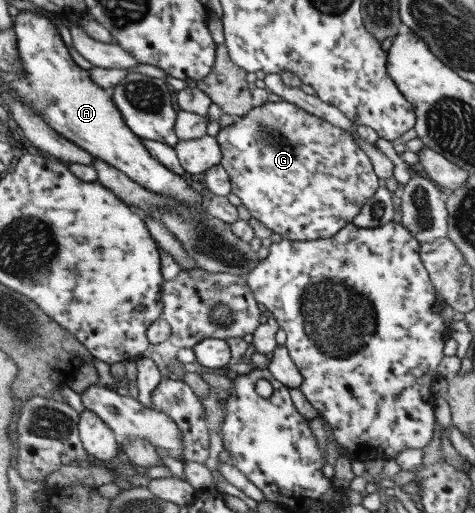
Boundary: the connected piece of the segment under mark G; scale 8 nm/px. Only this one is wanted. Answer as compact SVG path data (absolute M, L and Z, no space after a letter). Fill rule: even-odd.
M265 101L256 107L250 107L250 110L246 114L239 116L232 124L219 127L219 131L214 137L221 150L219 165L226 171L231 186L231 193L234 196L238 196L241 205L250 213L252 218L256 218L266 228L279 234L282 239L288 239L289 241L309 241L330 238L330 236L335 235L343 226L351 222L356 214L360 212L366 200L379 188L377 177L371 167L369 158L347 132L344 132L341 128L332 126L329 122L317 116L308 114L295 104L286 101Z

